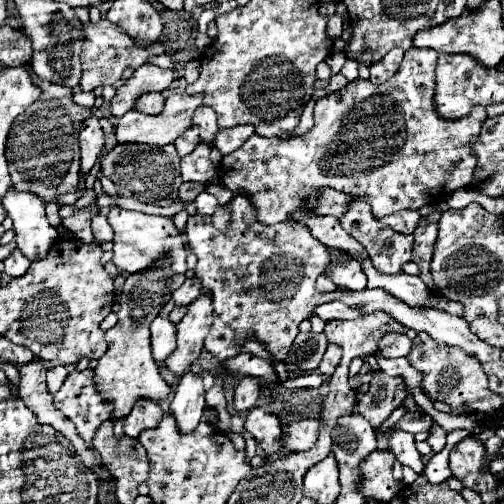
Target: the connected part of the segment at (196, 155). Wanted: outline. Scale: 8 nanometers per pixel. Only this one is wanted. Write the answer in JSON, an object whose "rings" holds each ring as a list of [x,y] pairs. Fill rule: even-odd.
{"rings":[[[199,144],[197,150],[181,158],[181,178],[185,182],[207,182],[217,174],[211,158],[209,158],[211,146],[209,144]]]}

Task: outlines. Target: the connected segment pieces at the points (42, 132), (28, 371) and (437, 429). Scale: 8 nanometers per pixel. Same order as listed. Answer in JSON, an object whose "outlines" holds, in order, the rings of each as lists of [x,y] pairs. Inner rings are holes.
{"outlines":[[[[33,72],[31,78],[39,84],[43,94],[35,104],[31,104],[31,120],[23,120],[27,124],[17,124],[15,120],[7,138],[7,162],[11,184],[15,190],[35,192],[43,198],[43,202],[49,202],[57,194],[77,190],[79,142],[75,140],[75,128],[79,128],[79,124],[91,114],[91,110],[73,102],[71,88],[39,80]],[[57,162],[65,162],[65,170],[51,170],[51,166]]],[[[35,358],[19,366],[17,370],[19,370],[19,396],[23,396],[25,404],[37,414],[39,424],[49,424],[55,430],[59,430],[65,438],[69,438],[75,452],[81,456],[87,468],[99,466],[101,464],[99,454],[89,450],[85,442],[79,438],[79,434],[75,432],[75,424],[71,424],[59,410],[55,410],[53,394],[49,394],[45,386],[45,374],[47,374],[45,362]]],[[[434,422],[428,432],[426,441],[430,444],[435,453],[440,452],[444,448],[446,444],[446,435],[447,432]]]]}

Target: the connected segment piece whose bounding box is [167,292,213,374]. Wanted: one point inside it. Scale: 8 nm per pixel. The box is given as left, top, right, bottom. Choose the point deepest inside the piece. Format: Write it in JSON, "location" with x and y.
{"location":[191,331]}

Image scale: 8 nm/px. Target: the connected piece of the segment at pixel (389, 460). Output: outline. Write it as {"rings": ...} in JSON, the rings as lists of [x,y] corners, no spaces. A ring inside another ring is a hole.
{"rings":[[[375,450],[363,460],[361,472],[365,484],[361,484],[361,492],[367,500],[375,498],[381,502],[389,502],[403,488],[403,484],[399,484],[391,476],[393,462],[395,454],[391,450]]]}

